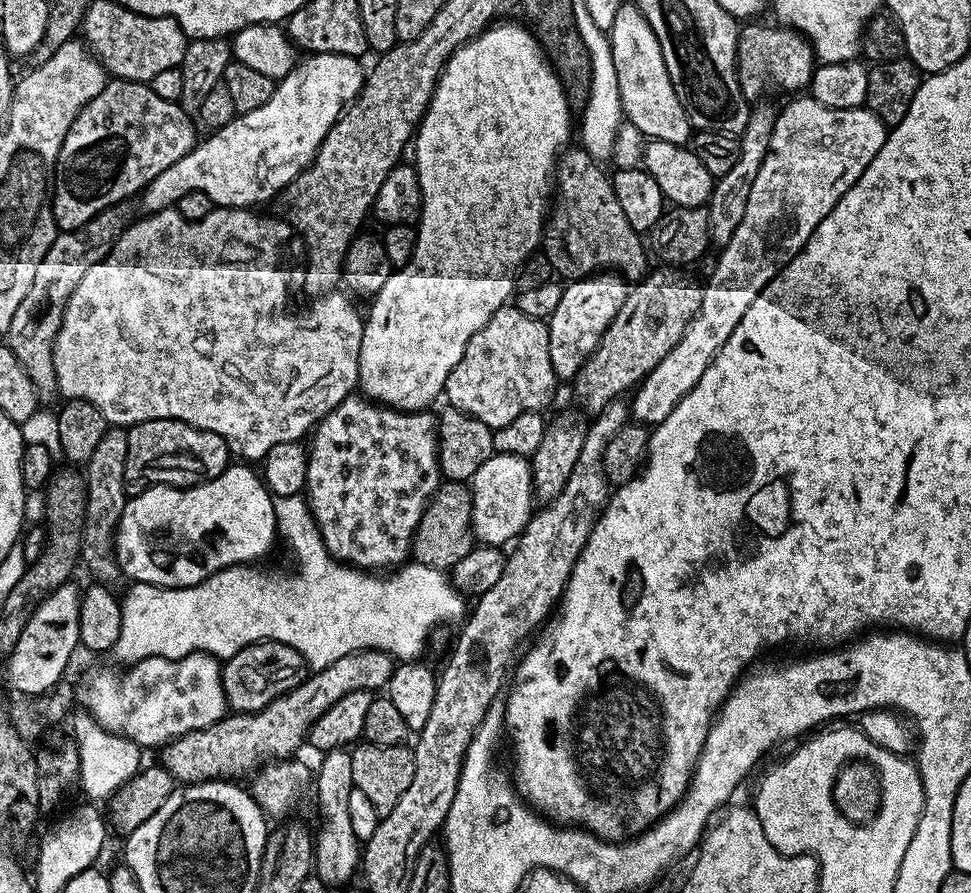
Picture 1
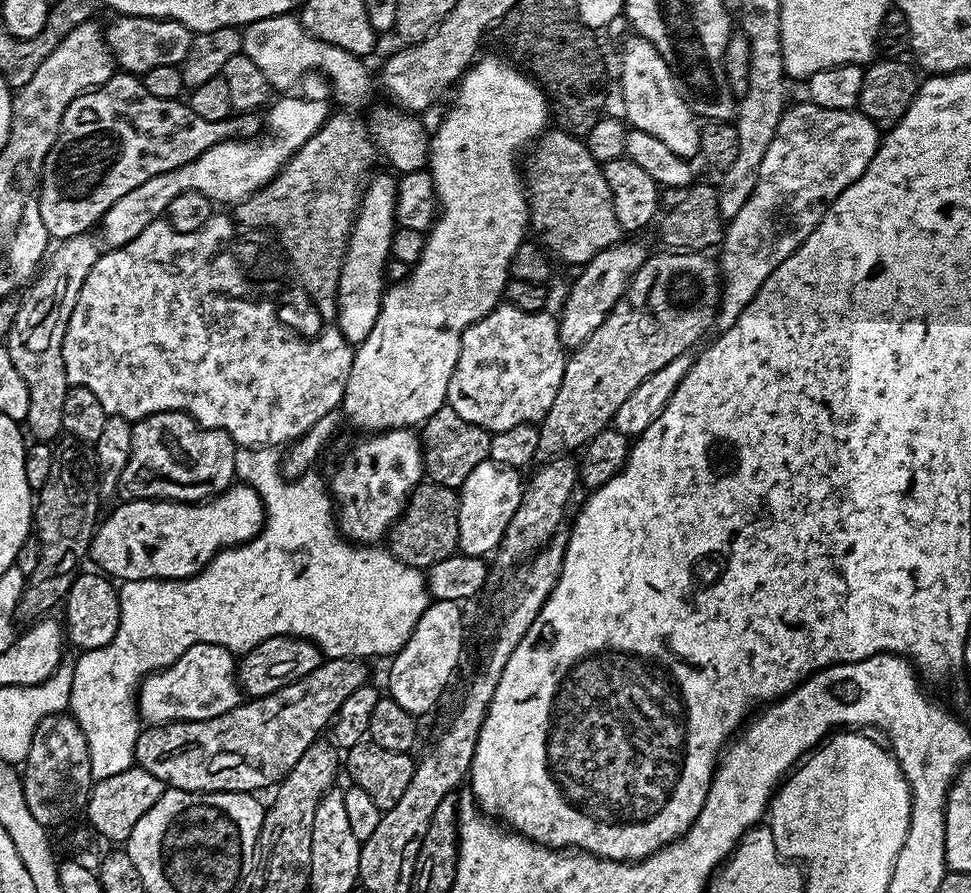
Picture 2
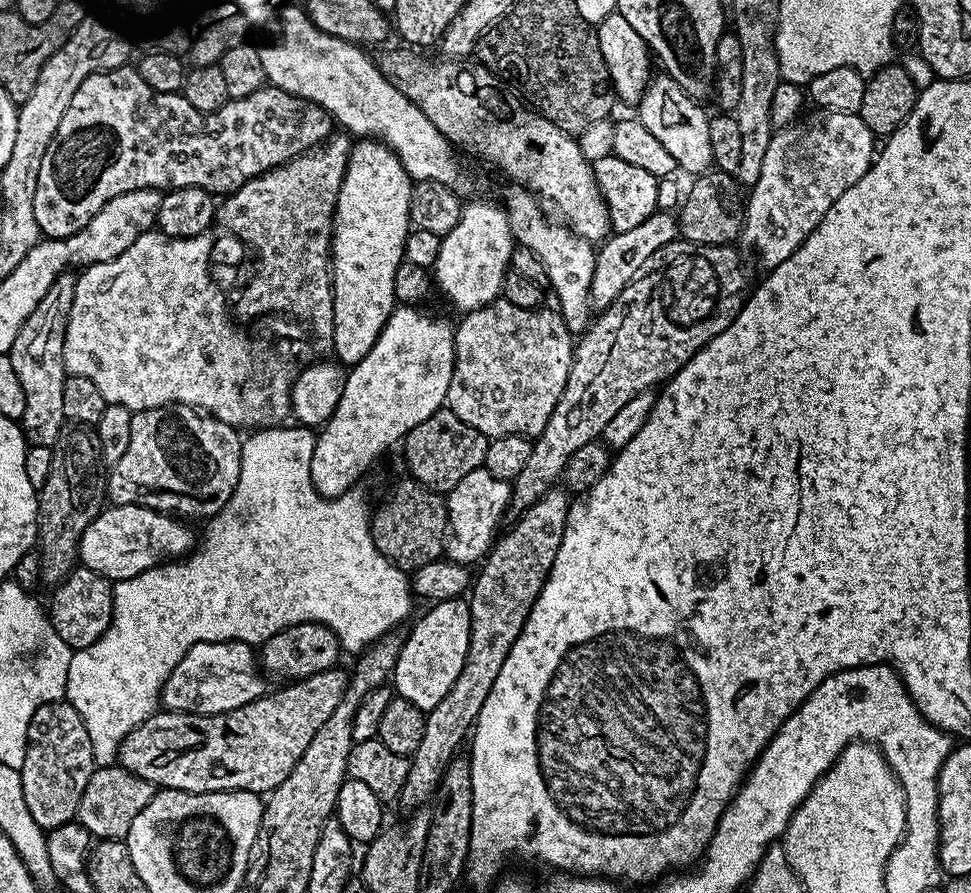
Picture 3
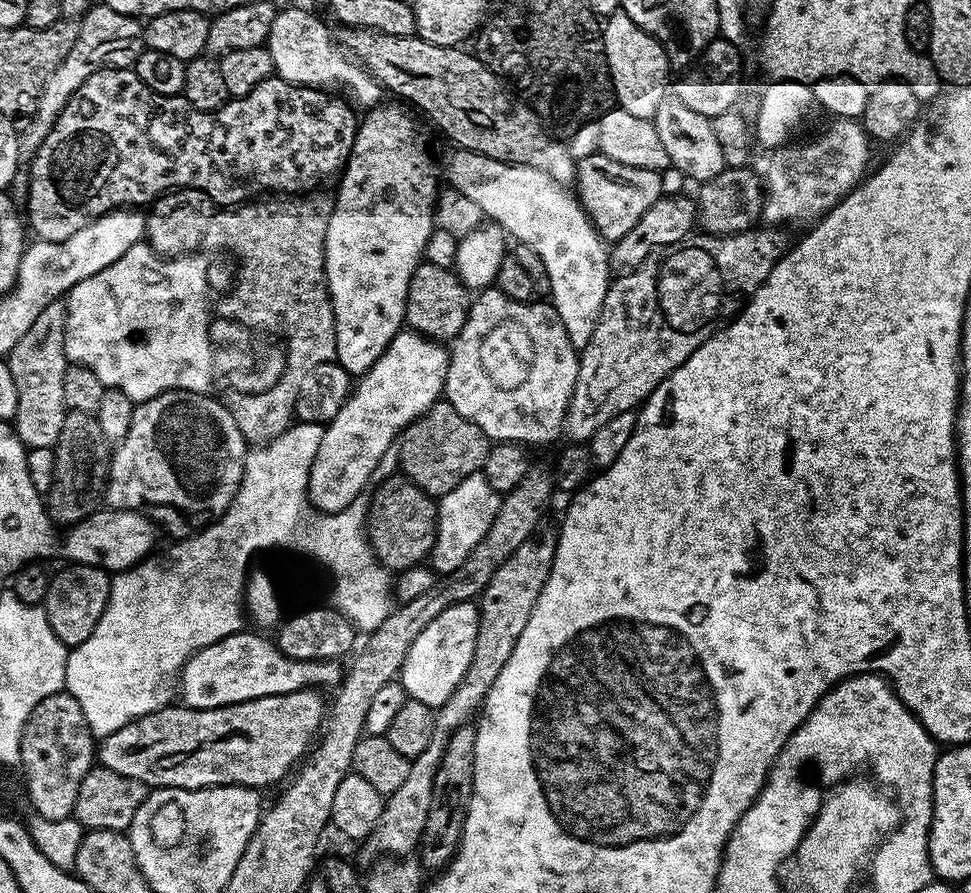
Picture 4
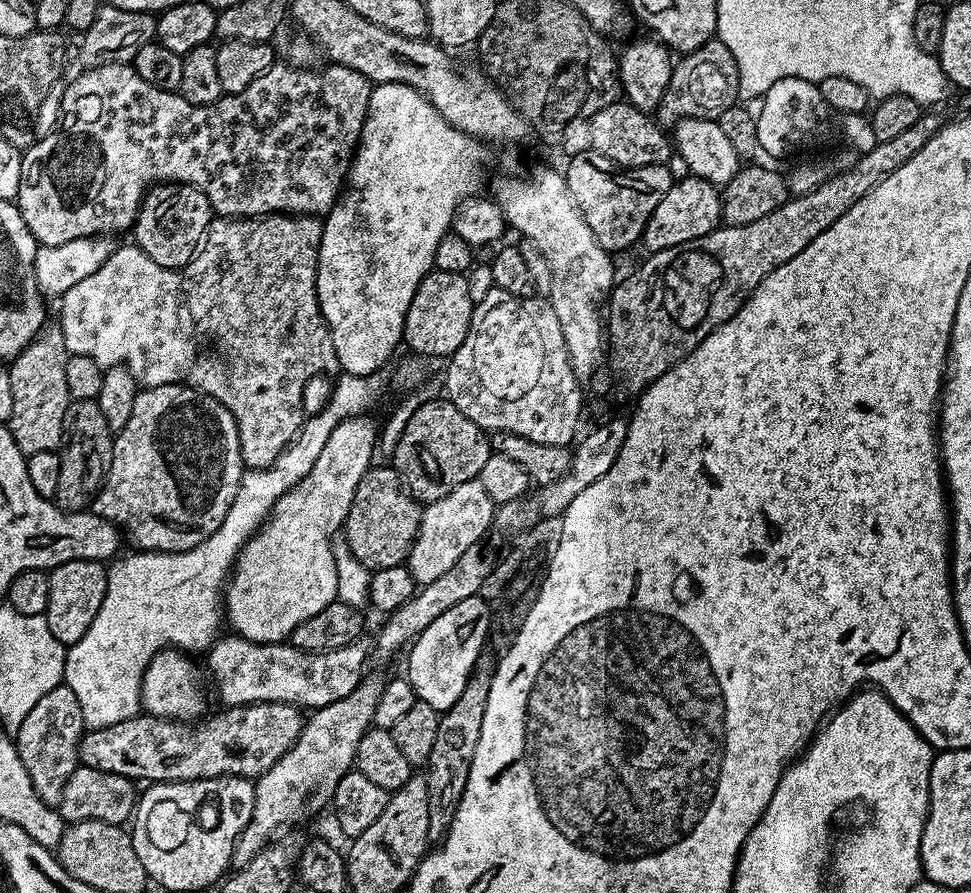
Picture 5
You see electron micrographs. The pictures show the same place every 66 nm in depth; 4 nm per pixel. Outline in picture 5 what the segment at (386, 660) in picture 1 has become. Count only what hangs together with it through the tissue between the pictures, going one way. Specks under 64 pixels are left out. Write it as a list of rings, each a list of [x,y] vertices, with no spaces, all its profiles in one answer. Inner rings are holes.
[[[241,704],[228,706],[220,711],[224,712],[217,716],[209,715],[195,726],[185,726],[179,720],[169,720],[167,716],[137,714],[122,722],[114,722],[114,726],[88,728],[80,739],[80,764],[94,770],[106,770],[106,774],[127,776],[133,782],[209,780],[219,776],[255,778],[266,774],[266,770],[270,770],[270,766],[274,766],[274,762],[282,758],[282,754],[290,751],[304,729],[305,717],[294,704]]]

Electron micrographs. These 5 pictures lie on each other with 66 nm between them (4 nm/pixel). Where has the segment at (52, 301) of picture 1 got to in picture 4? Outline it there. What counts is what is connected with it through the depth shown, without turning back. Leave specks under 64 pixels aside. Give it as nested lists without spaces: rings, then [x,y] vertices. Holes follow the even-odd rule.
[[[63,299],[55,300],[38,318],[34,326],[22,334],[16,345],[7,354],[10,375],[14,378],[14,387],[18,389],[18,410],[14,427],[16,436],[25,449],[55,449],[58,434],[62,434],[64,421],[64,399],[62,398],[62,374],[70,363],[64,353],[64,326],[66,323],[66,304]]]

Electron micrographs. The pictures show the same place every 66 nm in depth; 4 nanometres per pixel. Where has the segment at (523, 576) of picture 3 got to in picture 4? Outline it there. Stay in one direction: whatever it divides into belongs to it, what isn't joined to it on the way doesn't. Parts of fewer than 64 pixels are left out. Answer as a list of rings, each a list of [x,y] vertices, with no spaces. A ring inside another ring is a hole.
[[[548,532],[533,535],[522,542],[510,555],[504,564],[494,570],[494,576],[480,593],[478,607],[480,621],[478,622],[478,642],[474,642],[474,658],[470,658],[470,666],[458,682],[454,694],[446,698],[440,708],[435,709],[436,725],[430,738],[430,746],[422,750],[411,760],[410,774],[384,801],[382,818],[378,818],[378,826],[370,830],[370,834],[362,841],[364,848],[360,856],[367,862],[376,862],[381,858],[404,858],[415,853],[420,847],[422,830],[426,830],[426,818],[430,815],[430,801],[434,794],[434,774],[438,774],[438,762],[442,760],[442,750],[455,728],[469,723],[468,716],[475,717],[481,709],[484,697],[494,686],[498,674],[502,674],[502,666],[510,662],[510,654],[522,634],[526,630],[526,622],[530,622],[530,614],[536,605],[536,599],[548,580],[550,570],[556,557],[557,537]]]

